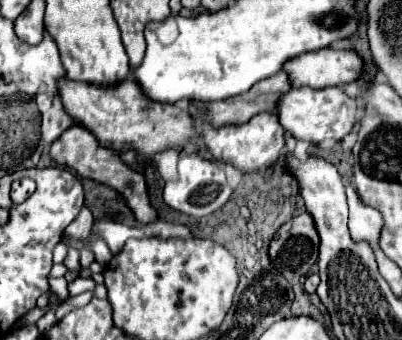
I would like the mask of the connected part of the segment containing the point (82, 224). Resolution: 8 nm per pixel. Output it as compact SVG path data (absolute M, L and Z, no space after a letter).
M87 206L81 208L79 216L65 228L65 236L73 236L73 238L87 238L89 236L89 230L91 230L91 224L93 224L93 214Z

